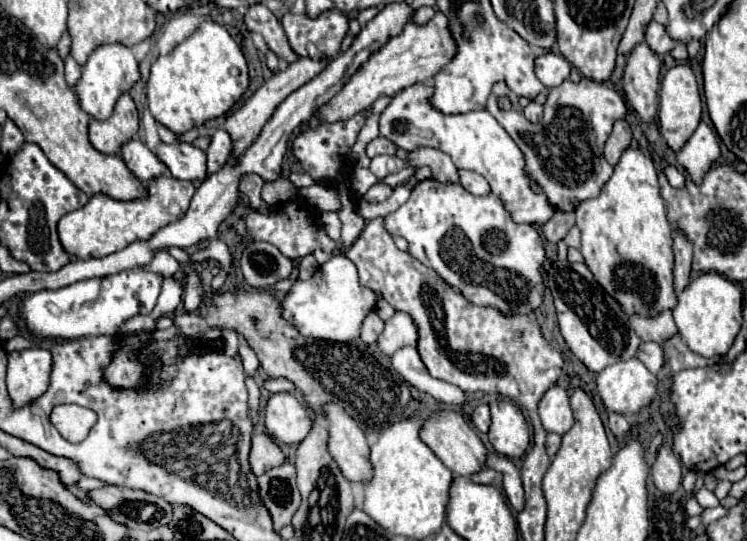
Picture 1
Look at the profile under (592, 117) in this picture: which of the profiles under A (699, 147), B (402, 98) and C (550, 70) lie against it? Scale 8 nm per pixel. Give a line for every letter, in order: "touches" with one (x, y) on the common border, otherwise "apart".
A: apart
B: touches (530, 184)
C: touches (558, 84)

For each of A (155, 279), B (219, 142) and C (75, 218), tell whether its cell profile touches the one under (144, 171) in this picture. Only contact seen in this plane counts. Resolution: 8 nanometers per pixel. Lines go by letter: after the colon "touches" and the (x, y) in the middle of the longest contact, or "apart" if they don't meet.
A: apart
B: apart
C: touches (158, 176)

